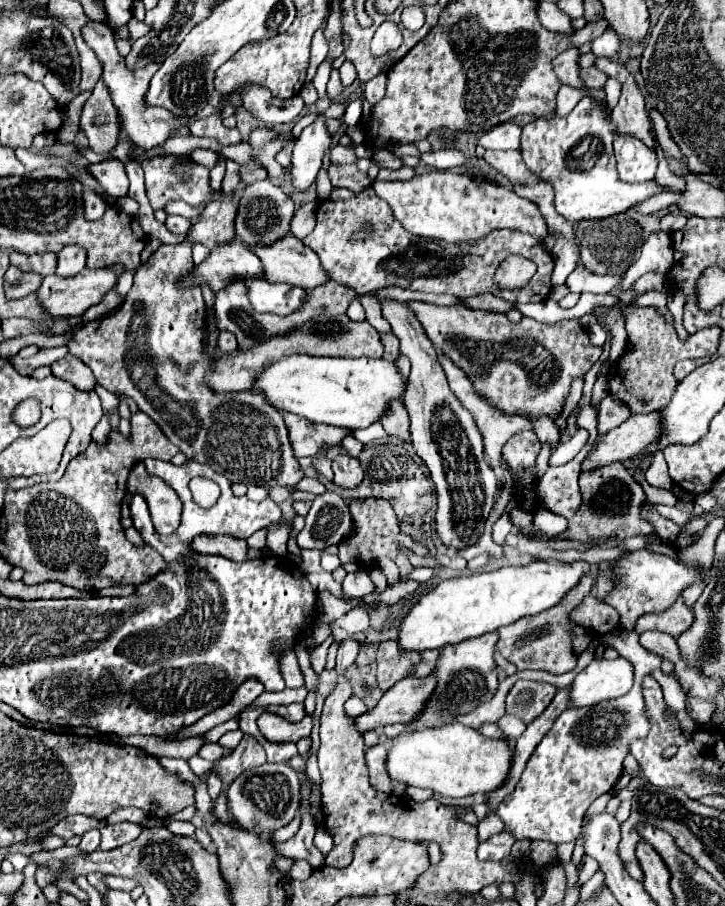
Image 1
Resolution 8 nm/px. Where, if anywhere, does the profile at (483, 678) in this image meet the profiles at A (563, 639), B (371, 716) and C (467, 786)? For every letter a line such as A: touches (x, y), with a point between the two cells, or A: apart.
A: touches (497, 641)
B: touches (427, 698)
C: touches (431, 727)

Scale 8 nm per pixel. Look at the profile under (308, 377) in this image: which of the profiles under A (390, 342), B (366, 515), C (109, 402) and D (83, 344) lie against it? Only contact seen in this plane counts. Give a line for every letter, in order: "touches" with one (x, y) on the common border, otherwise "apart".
A: touches (389, 360)
B: apart
C: apart
D: touches (265, 399)

